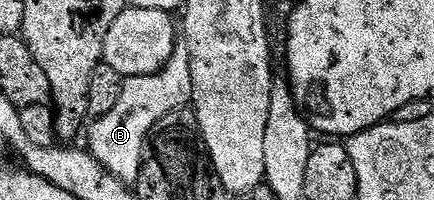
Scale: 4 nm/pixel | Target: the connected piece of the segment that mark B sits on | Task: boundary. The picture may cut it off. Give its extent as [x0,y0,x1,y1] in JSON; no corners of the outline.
[88,43,193,183]

